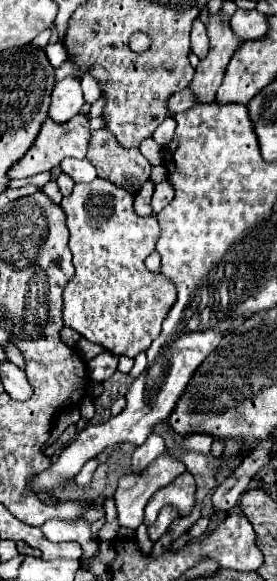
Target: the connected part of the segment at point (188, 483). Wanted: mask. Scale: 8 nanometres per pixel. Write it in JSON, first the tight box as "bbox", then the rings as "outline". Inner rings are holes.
{"bbox":[144,473,196,525],"outline":[[[182,473],[180,477],[176,477],[174,483],[162,487],[158,493],[154,493],[154,497],[148,501],[146,505],[146,517],[144,523],[152,525],[160,513],[162,507],[166,505],[174,505],[182,517],[190,515],[192,507],[194,507],[194,491],[196,491],[196,483],[192,473]]]}

